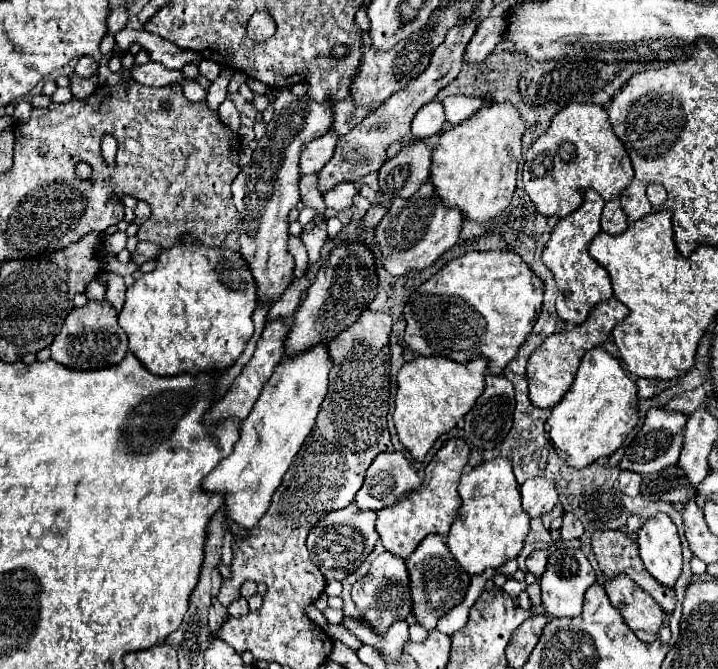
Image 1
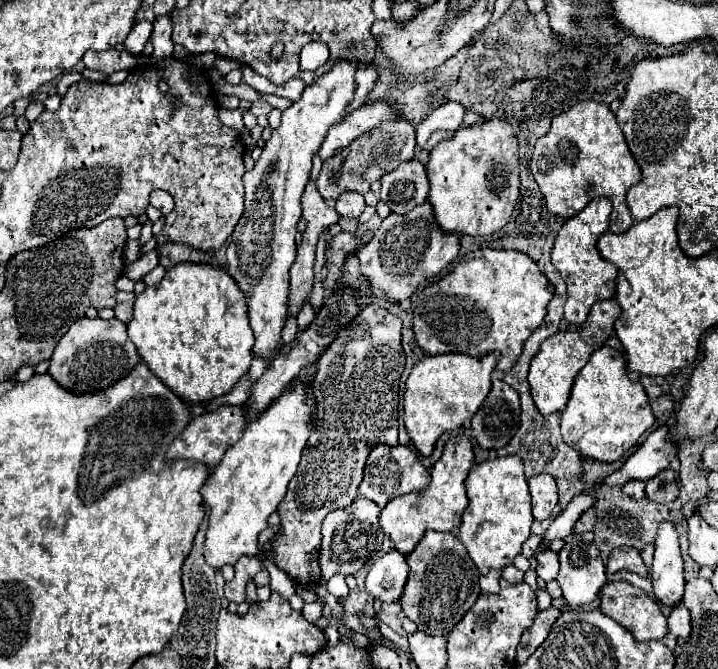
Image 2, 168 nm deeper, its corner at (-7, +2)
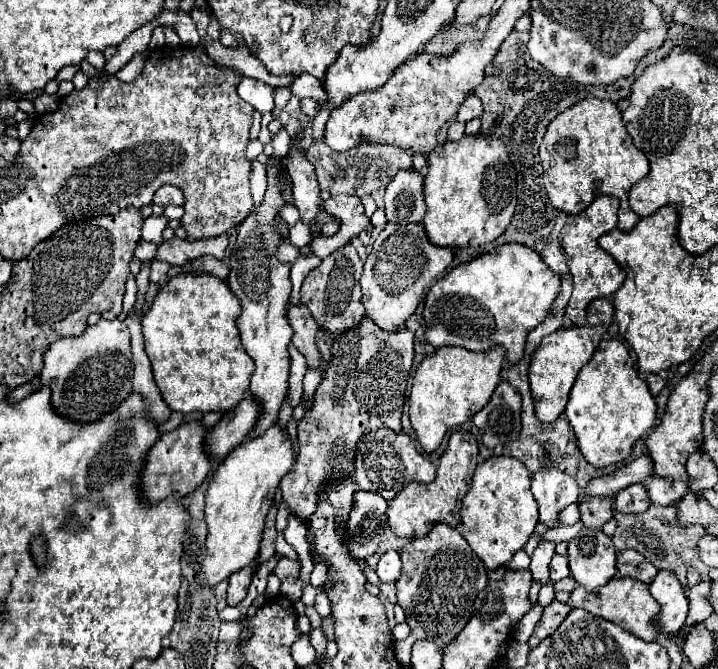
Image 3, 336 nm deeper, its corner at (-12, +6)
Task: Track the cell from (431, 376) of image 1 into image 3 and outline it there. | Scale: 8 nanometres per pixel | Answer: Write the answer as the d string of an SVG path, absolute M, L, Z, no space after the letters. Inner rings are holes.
M442 346L432 356L426 356L414 374L410 390L410 422L424 452L434 452L444 434L474 416L490 400L500 382L500 366L504 348L496 346L486 352L472 352L458 346Z

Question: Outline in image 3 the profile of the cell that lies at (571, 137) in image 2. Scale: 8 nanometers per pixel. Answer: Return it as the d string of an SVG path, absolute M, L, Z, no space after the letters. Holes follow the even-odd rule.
M584 98L572 108L558 114L540 146L544 186L554 208L566 214L578 214L600 194L616 196L620 200L618 228L630 232L640 220L628 204L628 190L650 172L648 158L634 148L632 136L626 132L622 114L614 102Z

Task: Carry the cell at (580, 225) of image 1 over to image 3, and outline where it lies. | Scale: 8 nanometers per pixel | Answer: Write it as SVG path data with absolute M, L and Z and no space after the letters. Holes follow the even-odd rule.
M598 196L586 210L582 210L580 214L568 216L566 226L562 228L562 234L560 234L562 250L566 254L568 270L574 278L574 292L566 306L566 314L576 326L582 326L586 322L586 306L592 300L612 296L626 278L626 272L622 270L622 266L606 250L598 246L598 238L614 230L616 224L618 224L618 200L614 196Z

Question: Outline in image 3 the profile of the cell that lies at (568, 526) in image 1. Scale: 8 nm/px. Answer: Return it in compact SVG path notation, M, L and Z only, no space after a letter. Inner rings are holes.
M588 498L580 502L580 522L588 528L602 528L612 520L612 500L610 498Z

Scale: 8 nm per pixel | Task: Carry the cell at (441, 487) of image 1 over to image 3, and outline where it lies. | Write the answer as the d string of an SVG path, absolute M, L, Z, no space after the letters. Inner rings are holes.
M454 432L448 440L448 448L444 450L442 458L440 458L440 466L436 472L436 480L432 484L408 484L402 492L398 492L398 496L390 502L388 506L388 524L392 528L392 532L400 538L422 538L426 536L434 524L442 522L448 526L458 526L460 524L460 506L462 506L462 498L466 496L466 492L472 486L472 474L474 468L478 464L478 442L470 432Z

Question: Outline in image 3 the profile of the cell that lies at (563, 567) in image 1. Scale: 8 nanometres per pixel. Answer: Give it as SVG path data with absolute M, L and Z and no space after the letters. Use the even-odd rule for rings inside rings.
M582 528L578 536L568 542L568 560L572 578L588 592L604 586L616 574L616 550L612 546L612 540L598 528Z

